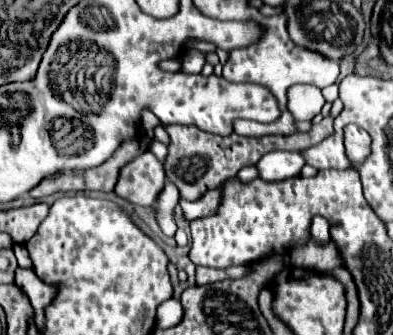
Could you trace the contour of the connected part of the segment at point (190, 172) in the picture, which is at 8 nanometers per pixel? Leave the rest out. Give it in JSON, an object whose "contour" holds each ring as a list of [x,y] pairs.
{"contour":[[[323,118],[319,124],[313,124],[313,128],[309,132],[297,132],[297,134],[289,134],[289,136],[263,136],[263,138],[245,138],[235,132],[231,136],[215,136],[215,134],[203,132],[195,126],[181,126],[181,124],[165,126],[165,130],[171,138],[169,156],[163,164],[165,174],[181,190],[181,198],[193,202],[193,200],[201,198],[205,190],[217,188],[225,180],[233,178],[241,168],[257,164],[261,160],[261,156],[265,156],[267,152],[273,152],[273,150],[303,152],[303,150],[323,142],[333,132],[333,118]]]}

